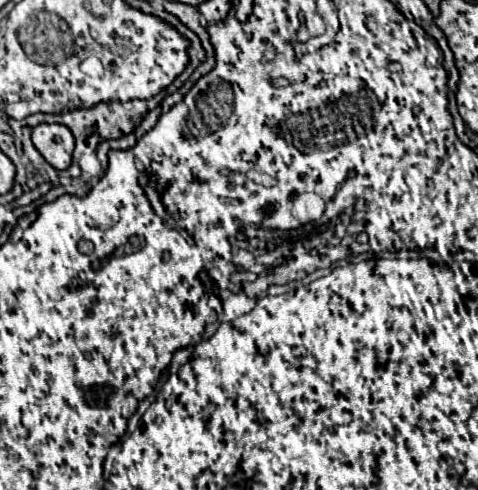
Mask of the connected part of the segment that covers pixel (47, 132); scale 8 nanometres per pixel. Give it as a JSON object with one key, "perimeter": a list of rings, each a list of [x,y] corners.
{"perimeter":[[[41,123],[31,133],[35,149],[45,157],[47,163],[51,163],[55,169],[67,169],[71,163],[73,153],[73,135],[67,127],[55,123]]]}

